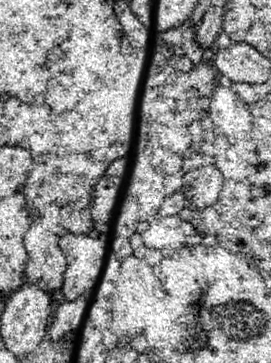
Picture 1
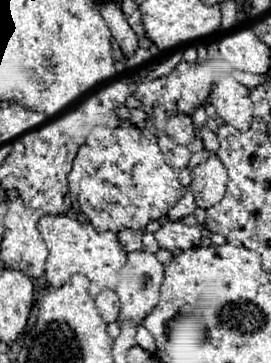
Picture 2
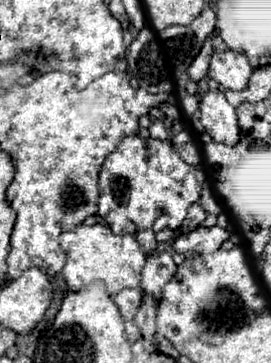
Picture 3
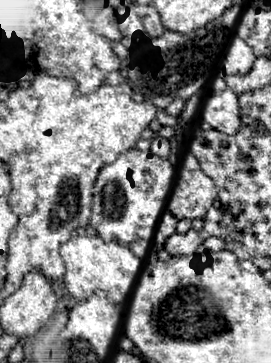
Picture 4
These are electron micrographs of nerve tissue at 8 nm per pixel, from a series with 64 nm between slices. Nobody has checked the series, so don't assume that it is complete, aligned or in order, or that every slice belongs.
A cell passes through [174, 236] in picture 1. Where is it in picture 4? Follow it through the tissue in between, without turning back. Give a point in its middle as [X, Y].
[181, 244]

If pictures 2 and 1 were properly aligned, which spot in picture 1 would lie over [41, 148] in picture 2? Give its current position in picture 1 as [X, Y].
[61, 165]

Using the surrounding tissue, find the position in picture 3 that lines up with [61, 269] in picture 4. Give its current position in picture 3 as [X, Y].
[62, 260]

